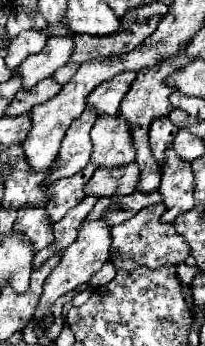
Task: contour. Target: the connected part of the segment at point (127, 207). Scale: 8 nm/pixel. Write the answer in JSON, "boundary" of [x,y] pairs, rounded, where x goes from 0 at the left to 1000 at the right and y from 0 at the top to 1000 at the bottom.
{"boundary":[[[659,552],[649,564],[590,564],[590,569],[493,569],[473,581],[473,592],[454,598],[434,633],[522,633],[551,650],[639,633],[668,610],[688,610],[698,598],[737,592],[737,587],[776,587],[785,581],[785,558],[776,552],[737,552],[737,558],[688,558]]]}

